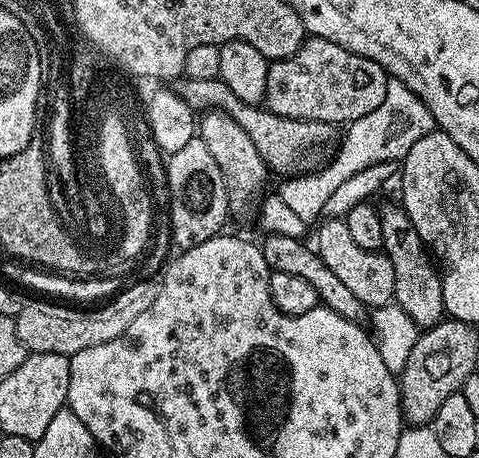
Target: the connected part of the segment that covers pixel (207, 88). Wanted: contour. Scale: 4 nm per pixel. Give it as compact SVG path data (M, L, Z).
M183 76L174 83L173 89L196 112L218 108L224 110L233 120L237 120L237 124L241 124L241 128L245 128L245 132L249 134L249 140L253 140L257 152L261 152L261 160L271 172L291 169L306 156L307 150L315 150L318 146L325 145L335 134L336 127L329 122L314 122L304 118L282 118L262 105L249 106L237 100L237 96L233 96L233 92L229 92L229 88L219 78L193 80Z

